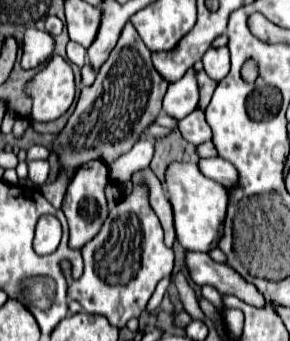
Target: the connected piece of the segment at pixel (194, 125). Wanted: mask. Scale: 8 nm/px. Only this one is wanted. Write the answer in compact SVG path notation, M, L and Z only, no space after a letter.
M195 110L193 114L185 116L179 122L179 132L183 134L183 138L195 146L199 146L201 142L211 140L211 126L207 126L205 122L205 112L203 110Z

